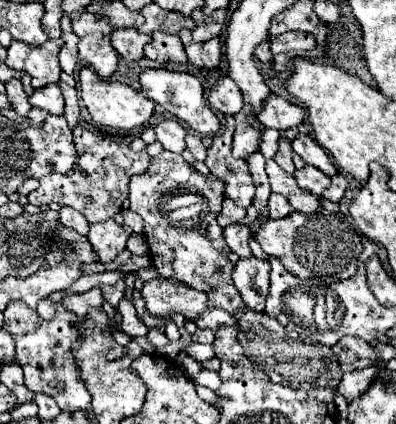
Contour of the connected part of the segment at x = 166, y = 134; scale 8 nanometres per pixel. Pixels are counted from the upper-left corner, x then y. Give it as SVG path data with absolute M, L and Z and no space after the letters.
M164 119L156 125L156 139L162 143L164 149L182 153L186 149L186 129L176 121L176 119Z

